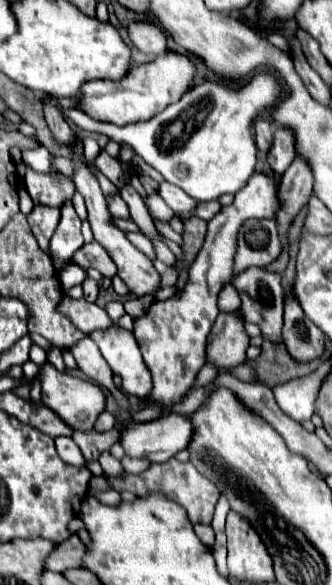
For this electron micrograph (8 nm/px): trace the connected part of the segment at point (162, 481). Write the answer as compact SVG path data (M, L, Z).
M169 459L167 463L159 463L159 465L153 463L141 475L131 475L131 473L125 473L123 477L109 477L109 475L105 475L105 479L107 479L109 487L115 489L115 491L119 491L119 493L121 493L121 489L123 491L131 491L137 497L143 497L149 491L161 491L161 493L165 493L169 499L173 499L181 507L185 507L191 523L209 525L211 519L213 519L215 503L219 499L219 493L217 493L217 489L213 489L211 481L205 481L205 477L201 477L201 473L197 473L197 469L193 469L193 465L181 463L177 459Z

